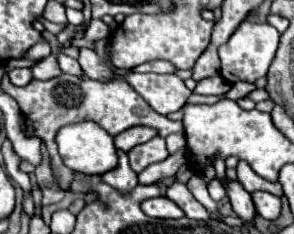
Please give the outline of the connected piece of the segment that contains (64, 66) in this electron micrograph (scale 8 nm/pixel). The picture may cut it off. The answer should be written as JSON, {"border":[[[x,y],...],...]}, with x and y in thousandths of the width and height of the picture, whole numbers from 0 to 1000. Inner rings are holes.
{"border":[[[218,226],[197,235],[197,278],[204,278],[204,295],[211,295],[218,312],[238,312],[238,321],[272,321],[272,312],[279,312],[272,269],[265,269],[259,252],[218,235]]]}

